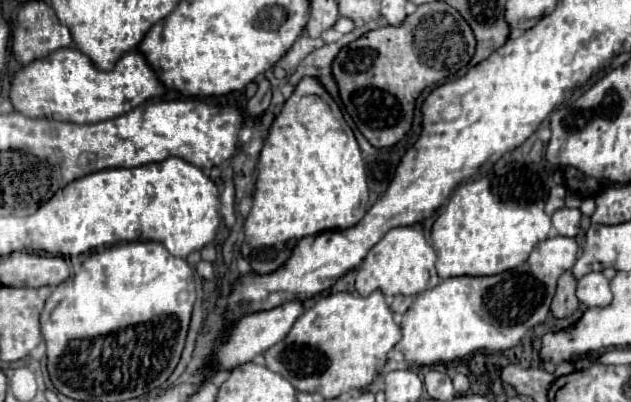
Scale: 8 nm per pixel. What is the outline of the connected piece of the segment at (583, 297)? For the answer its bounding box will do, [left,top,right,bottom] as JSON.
[576,273,612,307]

